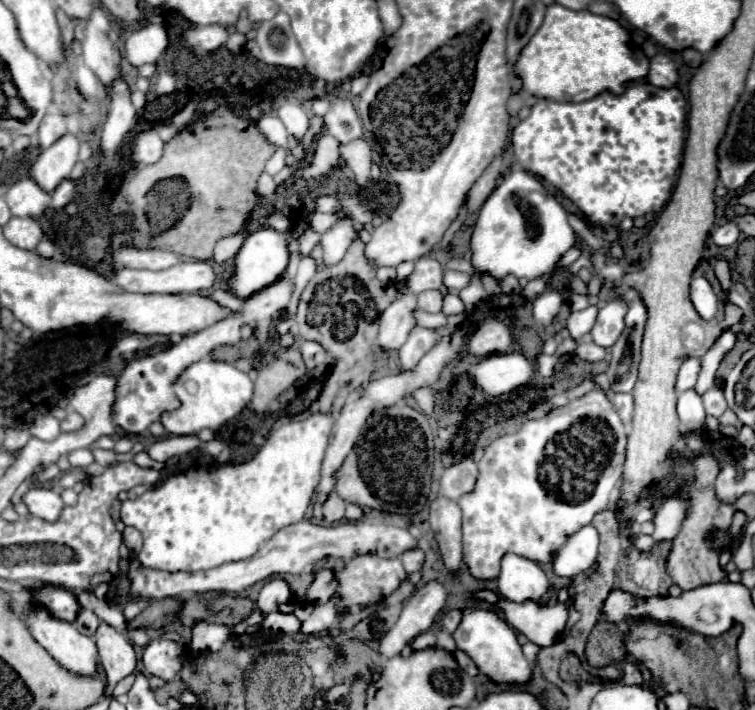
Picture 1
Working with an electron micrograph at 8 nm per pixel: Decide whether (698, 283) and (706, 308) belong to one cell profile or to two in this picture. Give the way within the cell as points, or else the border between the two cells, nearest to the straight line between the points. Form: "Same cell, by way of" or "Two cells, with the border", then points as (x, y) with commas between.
Same cell, by way of (701, 296)

